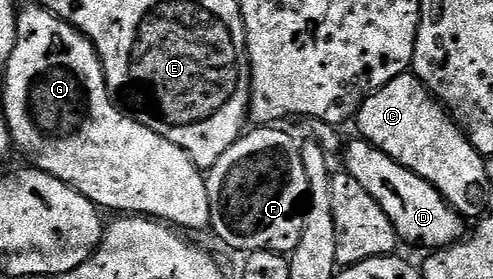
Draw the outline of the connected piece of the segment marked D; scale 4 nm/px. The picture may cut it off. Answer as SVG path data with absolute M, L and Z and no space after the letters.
M349 139L343 149L343 171L353 176L365 188L366 194L370 194L370 198L374 198L374 202L378 202L378 206L386 210L397 237L403 243L405 240L408 244L421 244L422 247L428 248L424 250L439 250L449 248L465 235L465 217L447 204L433 184L426 182L426 178L418 178L418 174L406 170L406 166L394 162L394 158L390 158L367 140L355 139Z

